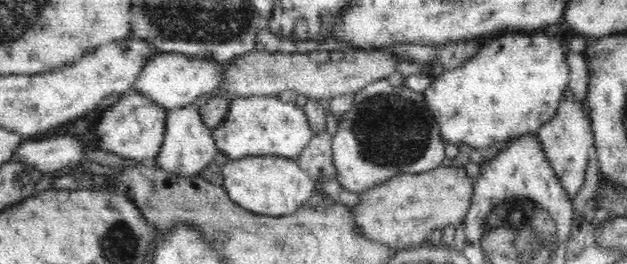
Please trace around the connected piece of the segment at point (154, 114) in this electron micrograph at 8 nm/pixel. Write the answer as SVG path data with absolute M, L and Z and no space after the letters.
M127 90L119 101L109 107L99 125L95 125L99 147L120 155L124 159L140 161L141 165L154 160L163 145L167 111L151 98L139 94L137 90Z

